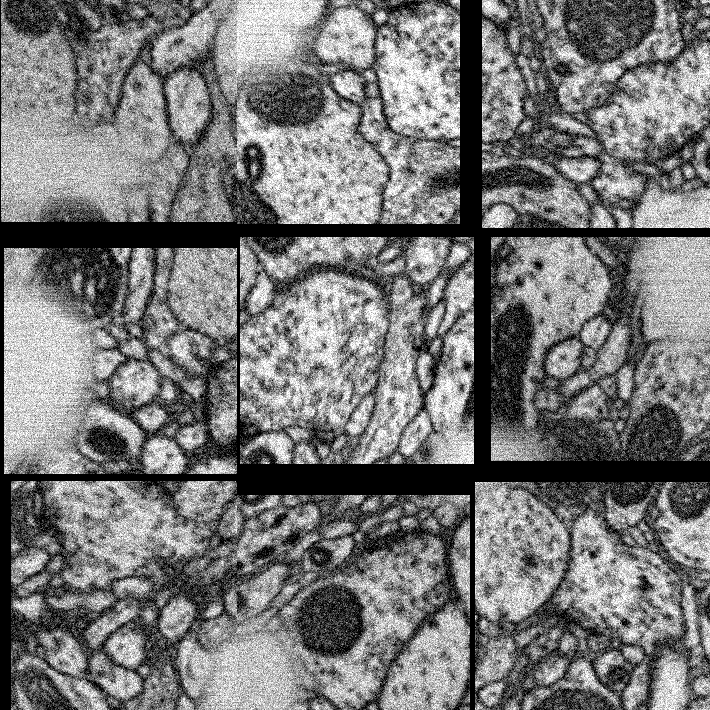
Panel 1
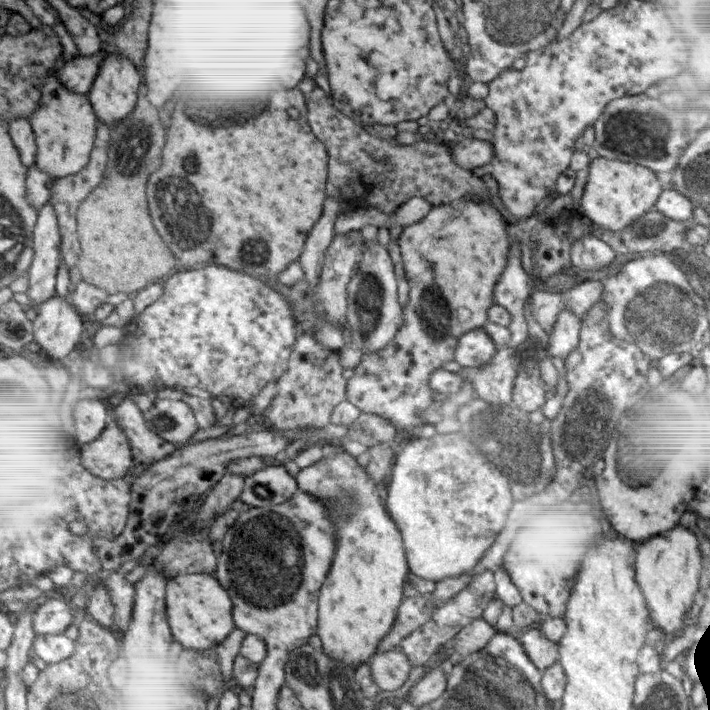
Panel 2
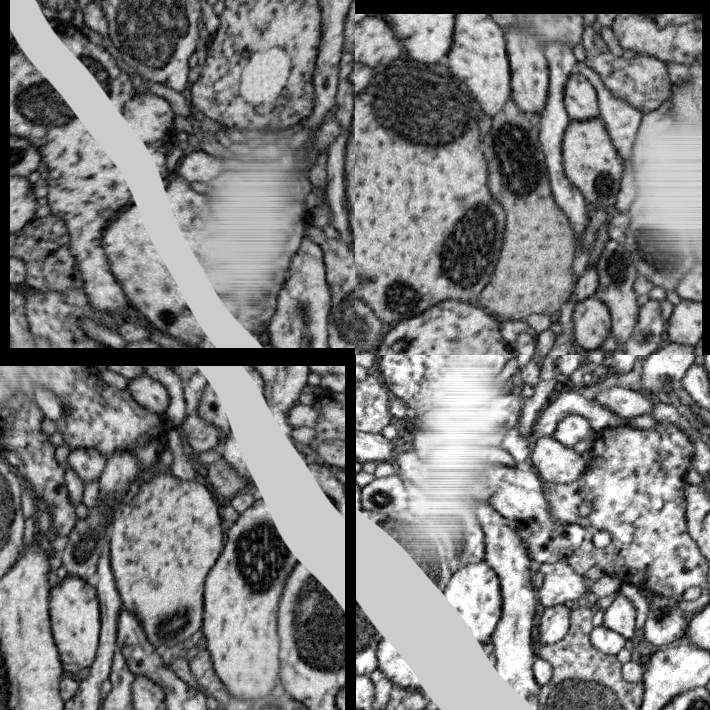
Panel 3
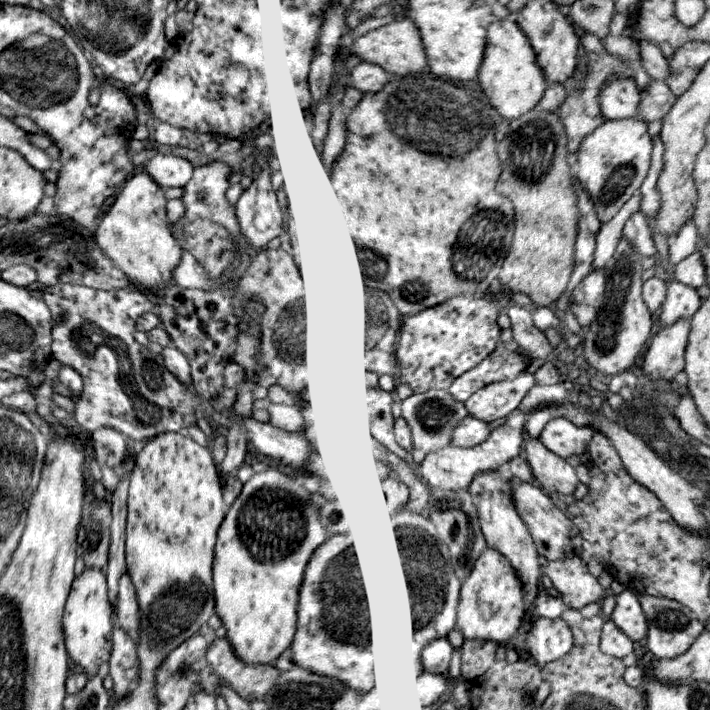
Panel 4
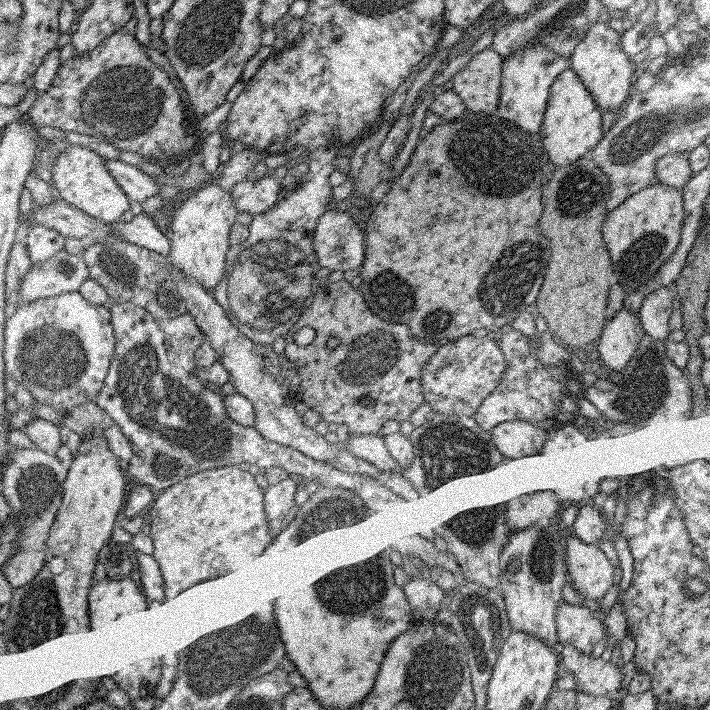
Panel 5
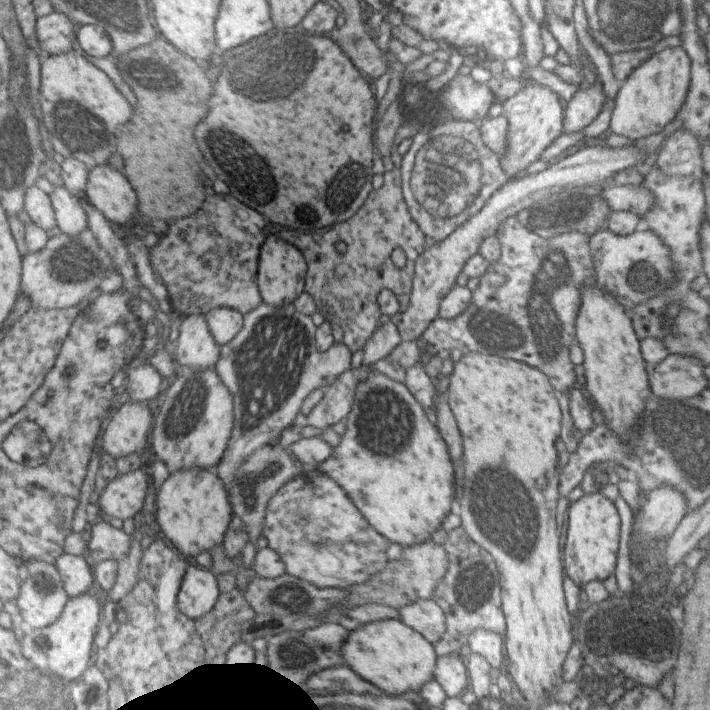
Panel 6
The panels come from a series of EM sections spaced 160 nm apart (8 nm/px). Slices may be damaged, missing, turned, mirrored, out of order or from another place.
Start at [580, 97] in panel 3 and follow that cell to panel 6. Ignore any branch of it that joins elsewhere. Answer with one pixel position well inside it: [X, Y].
[55, 33]

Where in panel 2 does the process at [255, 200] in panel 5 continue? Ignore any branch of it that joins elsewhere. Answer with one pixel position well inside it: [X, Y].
[469, 154]

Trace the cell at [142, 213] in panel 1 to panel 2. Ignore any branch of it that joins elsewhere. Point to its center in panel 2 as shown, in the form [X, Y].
[40, 280]

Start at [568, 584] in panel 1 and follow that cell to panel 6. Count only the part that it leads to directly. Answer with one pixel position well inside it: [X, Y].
[590, 544]

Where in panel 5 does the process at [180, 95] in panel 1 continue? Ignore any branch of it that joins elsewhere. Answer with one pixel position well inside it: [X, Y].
[598, 60]

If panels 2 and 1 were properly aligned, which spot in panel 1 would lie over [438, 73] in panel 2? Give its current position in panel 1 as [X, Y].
[521, 98]

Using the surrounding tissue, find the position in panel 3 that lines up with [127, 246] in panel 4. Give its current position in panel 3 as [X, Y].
[128, 248]

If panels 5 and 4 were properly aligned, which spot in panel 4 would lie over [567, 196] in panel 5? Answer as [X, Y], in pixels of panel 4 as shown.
[532, 148]

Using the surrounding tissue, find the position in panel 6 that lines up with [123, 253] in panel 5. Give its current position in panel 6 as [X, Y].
[605, 180]

